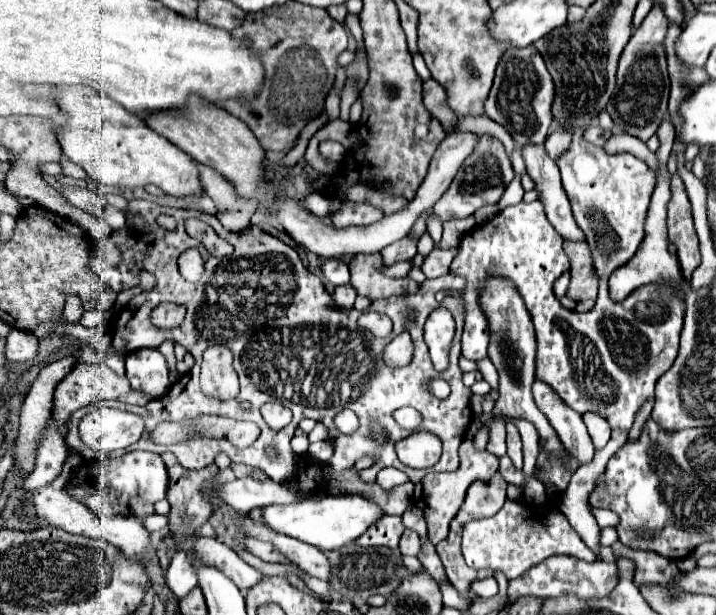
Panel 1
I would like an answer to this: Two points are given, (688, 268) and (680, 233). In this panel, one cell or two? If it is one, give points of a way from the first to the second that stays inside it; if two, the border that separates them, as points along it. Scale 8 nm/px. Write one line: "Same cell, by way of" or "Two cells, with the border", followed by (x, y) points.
Same cell, by way of (684, 251)

